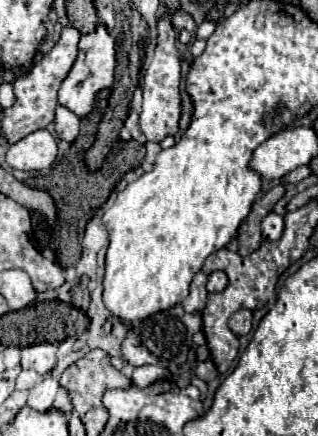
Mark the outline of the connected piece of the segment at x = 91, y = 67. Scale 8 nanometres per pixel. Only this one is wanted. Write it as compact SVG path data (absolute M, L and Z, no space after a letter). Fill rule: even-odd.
M98 25L94 33L82 35L80 45L78 45L78 59L72 65L68 77L62 81L60 91L58 91L58 103L68 107L72 113L78 117L86 117L92 107L96 93L104 87L110 87L114 83L114 67L116 67L116 49L114 49L114 39L108 35L104 25Z

